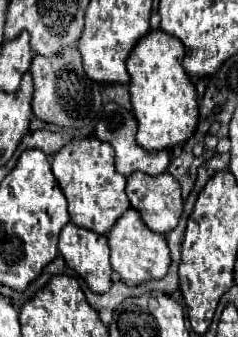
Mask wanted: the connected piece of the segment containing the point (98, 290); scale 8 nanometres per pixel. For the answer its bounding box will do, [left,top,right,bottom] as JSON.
[59,224,111,294]

